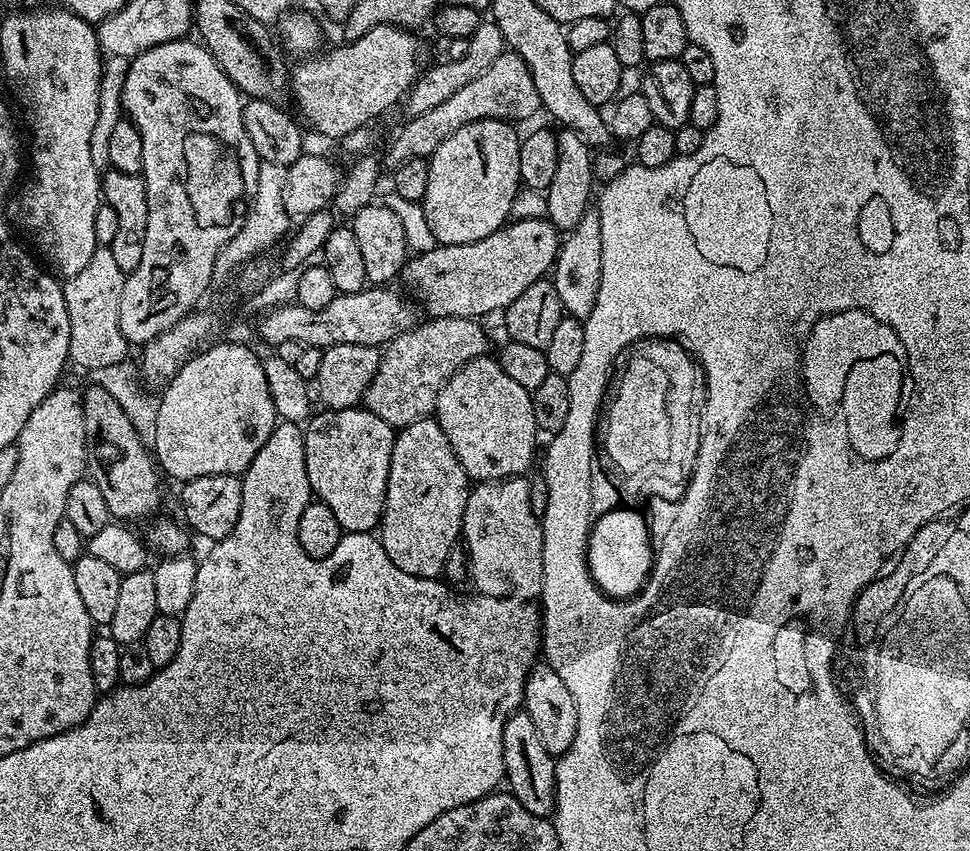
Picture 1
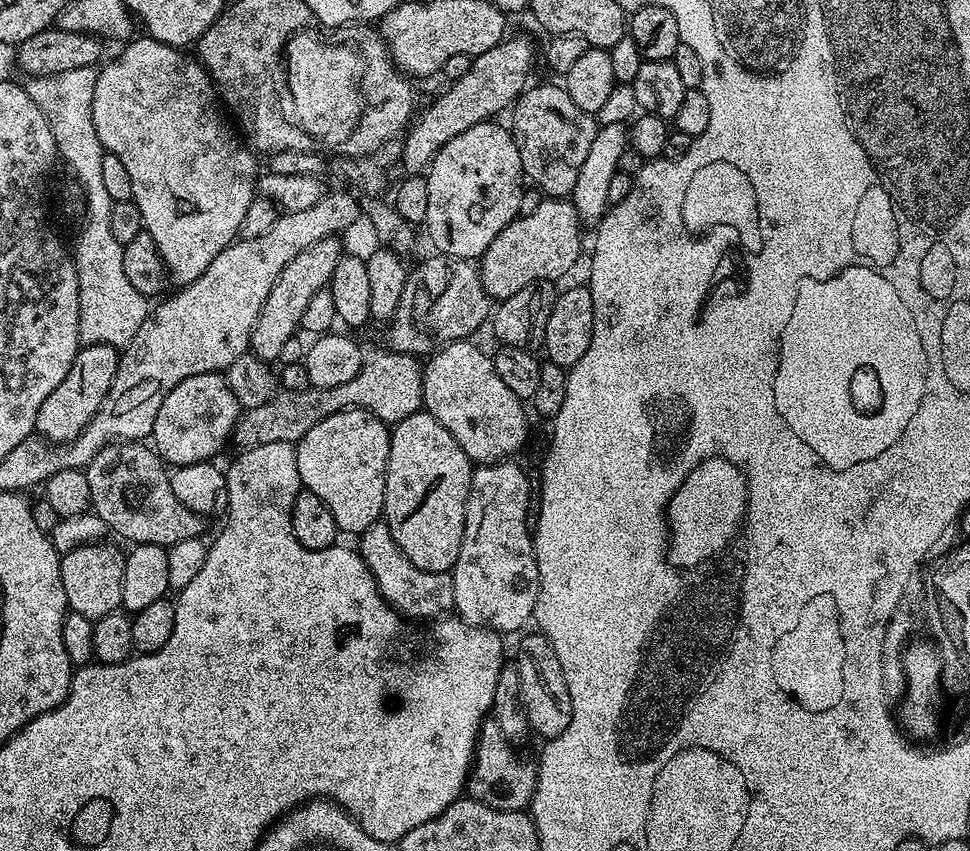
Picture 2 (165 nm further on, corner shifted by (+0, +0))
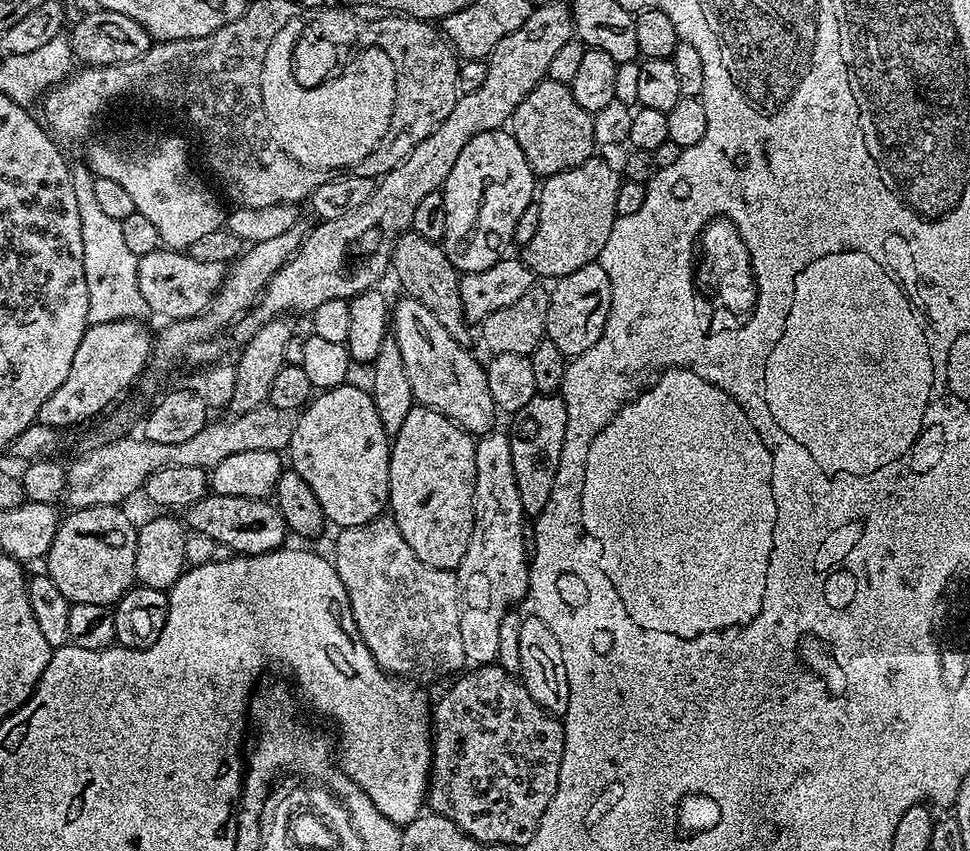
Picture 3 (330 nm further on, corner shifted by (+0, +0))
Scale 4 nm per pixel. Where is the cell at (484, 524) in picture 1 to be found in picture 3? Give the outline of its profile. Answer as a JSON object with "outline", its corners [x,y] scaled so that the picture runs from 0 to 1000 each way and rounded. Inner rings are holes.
{"outline":[[[523,506],[500,508],[491,517],[491,579],[487,598],[489,623],[485,627],[485,642],[480,642],[480,651],[469,675],[474,690],[478,773],[484,781],[494,783],[510,777],[518,722],[544,699],[546,653],[538,639],[538,618],[542,608],[534,585],[534,566],[530,562],[530,538],[526,538]]]}

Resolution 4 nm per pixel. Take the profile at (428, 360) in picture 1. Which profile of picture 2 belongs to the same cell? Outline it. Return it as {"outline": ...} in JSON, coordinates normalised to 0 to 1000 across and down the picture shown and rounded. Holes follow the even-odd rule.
{"outline":[[[396,411],[393,418],[376,422],[373,435],[361,449],[339,456],[316,456],[310,461],[294,461],[275,470],[270,477],[255,481],[243,495],[241,517],[255,529],[274,524],[274,519],[295,519],[304,523],[328,496],[336,496],[340,486],[348,486],[358,479],[373,479],[386,486],[401,501],[407,501],[414,491],[434,483],[437,478],[437,434],[434,424],[419,414]]]}

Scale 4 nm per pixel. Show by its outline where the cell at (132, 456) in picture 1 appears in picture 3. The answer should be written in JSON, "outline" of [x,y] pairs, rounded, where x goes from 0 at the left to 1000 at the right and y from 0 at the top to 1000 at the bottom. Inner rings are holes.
{"outline":[[[215,582],[212,588],[214,602],[198,599],[193,603],[192,616],[199,625],[207,625],[221,632],[225,642],[236,644],[236,650],[248,653],[265,653],[281,649],[294,638],[295,622],[291,604],[279,586],[266,583]]]}

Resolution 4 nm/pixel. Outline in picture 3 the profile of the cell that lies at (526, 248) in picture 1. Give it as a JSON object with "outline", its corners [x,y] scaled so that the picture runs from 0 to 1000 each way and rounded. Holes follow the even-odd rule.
{"outline":[[[611,186],[600,190],[600,195],[592,195],[582,202],[564,208],[555,221],[555,270],[544,287],[539,288],[538,304],[540,311],[548,318],[549,325],[569,324],[576,327],[584,322],[592,322],[600,313],[618,307],[619,295],[625,289],[625,280],[629,280],[629,270],[635,260],[635,239],[641,207],[633,196],[623,188]]]}

